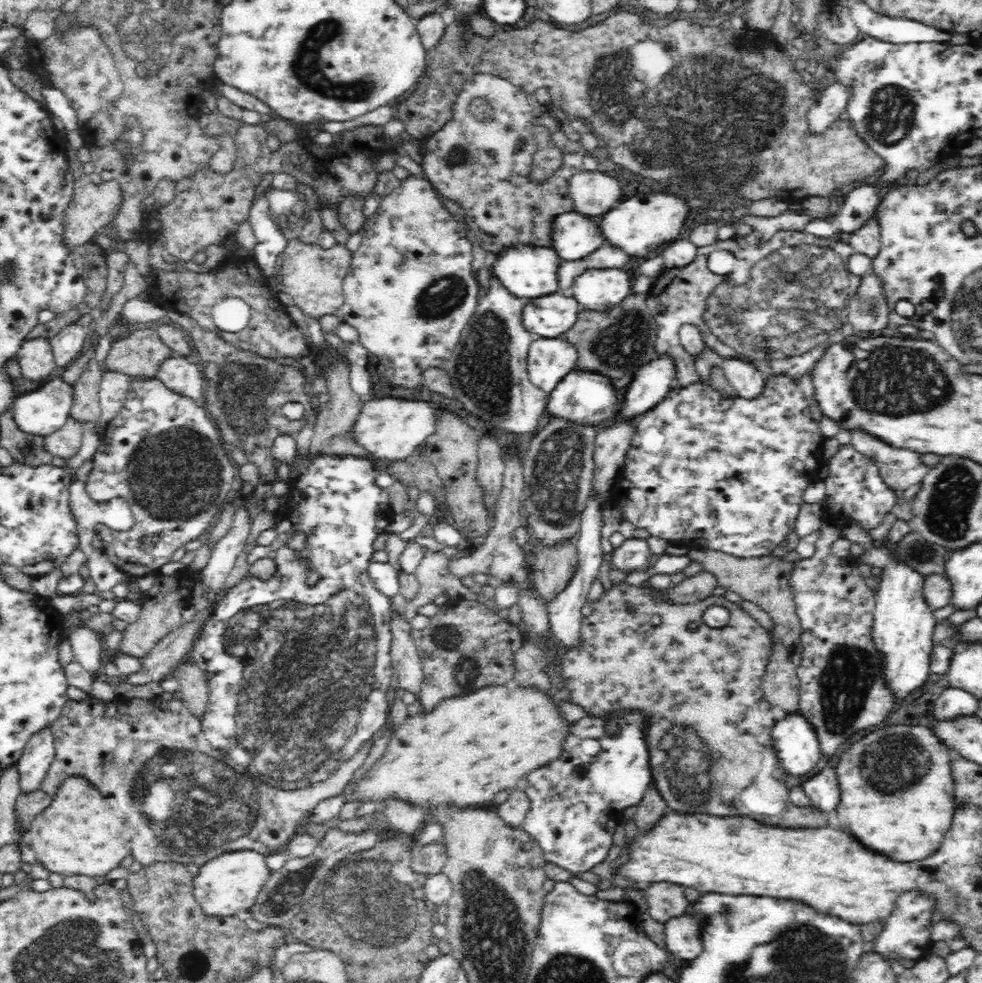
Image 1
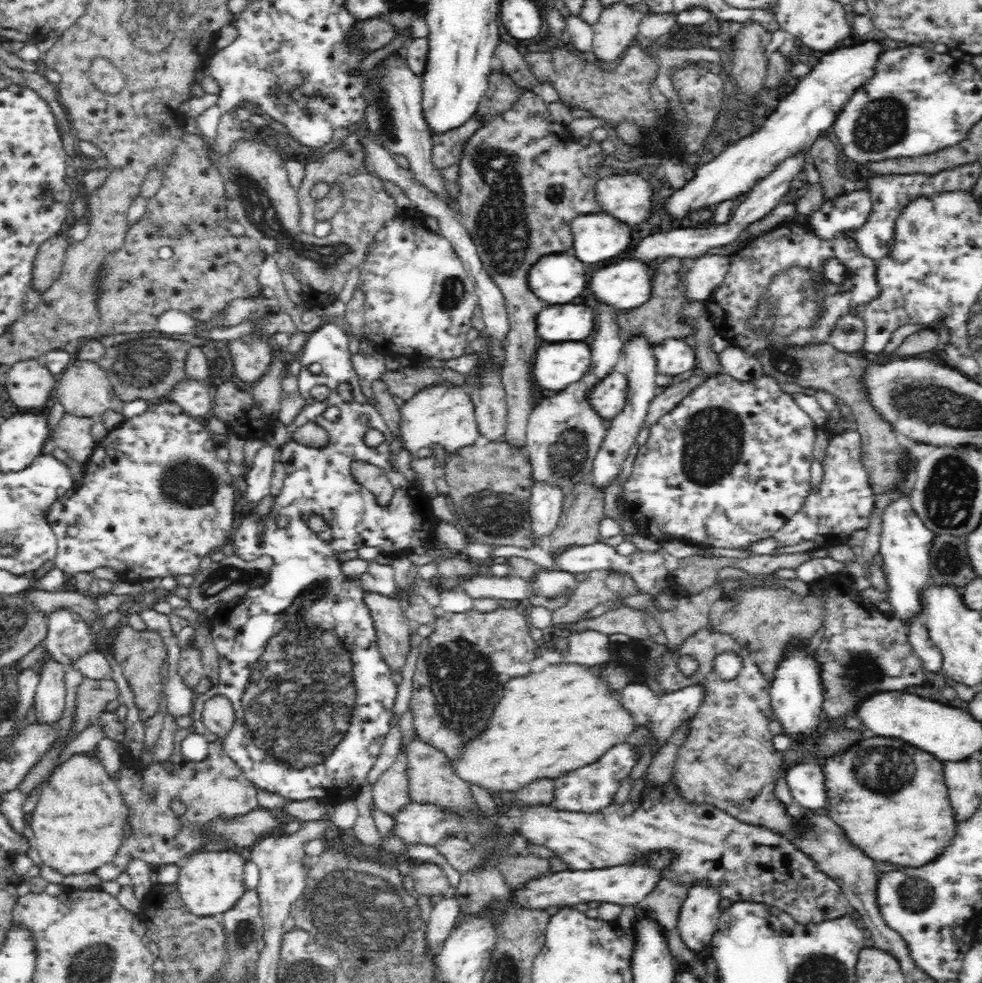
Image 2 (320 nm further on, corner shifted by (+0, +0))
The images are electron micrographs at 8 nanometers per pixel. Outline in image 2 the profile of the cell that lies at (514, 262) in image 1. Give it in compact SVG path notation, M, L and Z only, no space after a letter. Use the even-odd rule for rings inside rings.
M571 252L546 254L528 268L526 284L546 304L568 303L586 288L585 269Z

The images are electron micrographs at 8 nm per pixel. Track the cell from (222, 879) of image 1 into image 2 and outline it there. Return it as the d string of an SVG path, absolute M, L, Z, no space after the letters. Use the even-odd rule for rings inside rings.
M206 850L180 865L178 889L189 911L198 916L220 915L234 908L246 892L246 864L239 850Z

